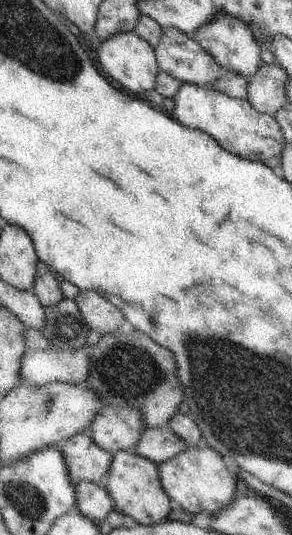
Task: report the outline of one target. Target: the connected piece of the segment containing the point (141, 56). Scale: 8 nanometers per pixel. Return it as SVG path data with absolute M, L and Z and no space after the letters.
M133 30L119 32L97 45L97 56L104 72L108 72L114 80L128 86L132 92L144 93L154 89L155 78L160 72L155 57L155 48L140 38Z

